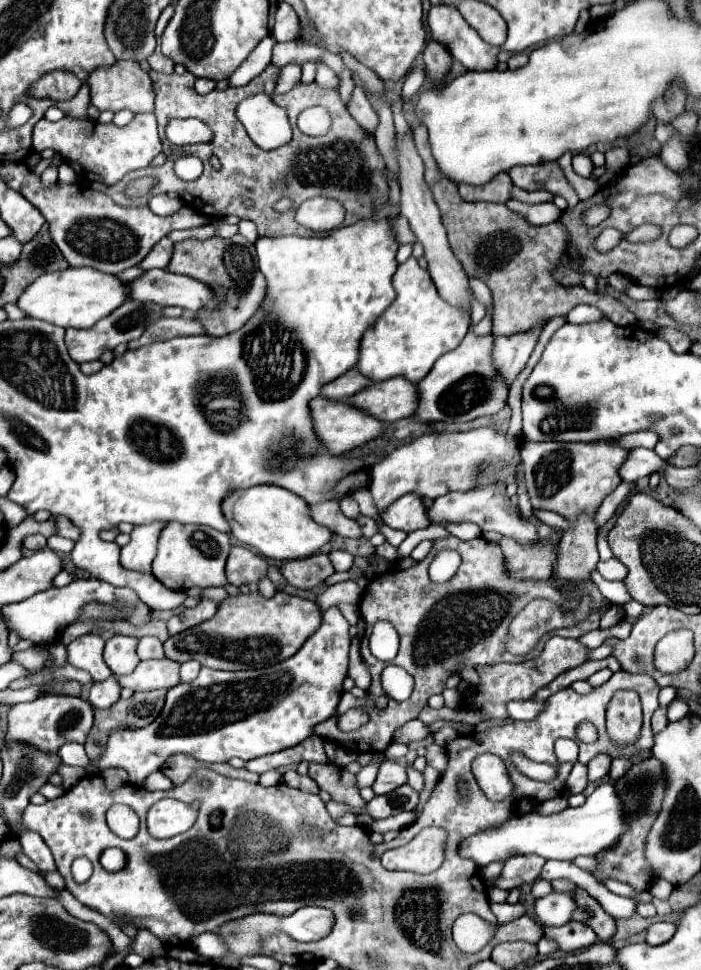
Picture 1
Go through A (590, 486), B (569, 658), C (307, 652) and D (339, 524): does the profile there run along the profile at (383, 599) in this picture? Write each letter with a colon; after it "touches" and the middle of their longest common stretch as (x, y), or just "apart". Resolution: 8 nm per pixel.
A: touches (570, 581)
B: touches (499, 662)
C: touches (331, 716)
D: apart

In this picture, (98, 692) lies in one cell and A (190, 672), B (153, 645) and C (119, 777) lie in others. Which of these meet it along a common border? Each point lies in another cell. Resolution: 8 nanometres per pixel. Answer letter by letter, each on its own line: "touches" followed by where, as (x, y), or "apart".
A: apart
B: apart
C: apart

